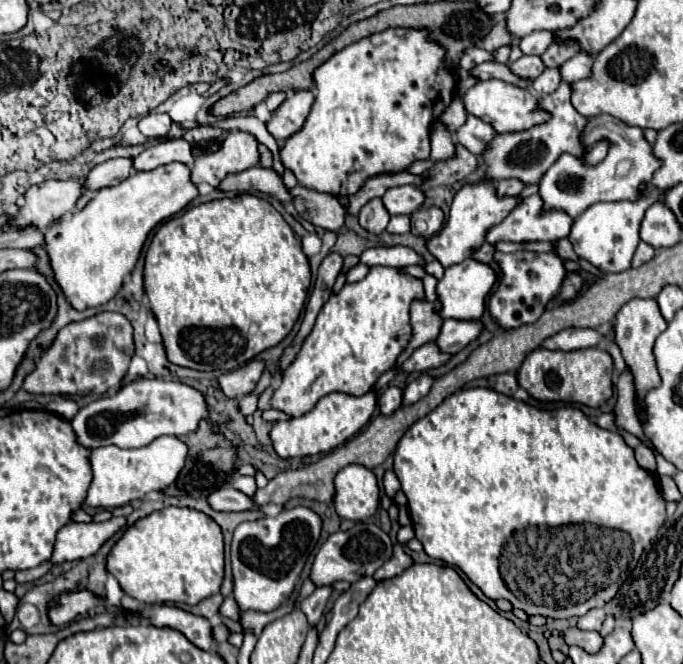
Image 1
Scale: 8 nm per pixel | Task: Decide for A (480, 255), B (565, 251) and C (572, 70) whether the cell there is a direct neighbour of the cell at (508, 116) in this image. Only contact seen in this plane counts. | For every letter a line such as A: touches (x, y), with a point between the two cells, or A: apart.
A: apart
B: apart
C: apart

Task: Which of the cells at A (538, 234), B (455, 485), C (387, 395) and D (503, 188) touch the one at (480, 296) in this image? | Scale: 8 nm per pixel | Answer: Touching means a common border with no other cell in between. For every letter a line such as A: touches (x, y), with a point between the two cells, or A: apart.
A: apart
B: apart
C: apart
D: apart

